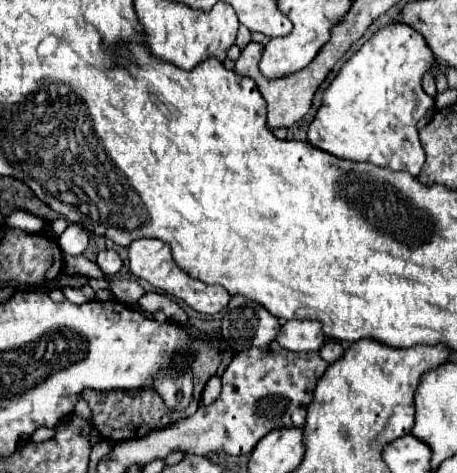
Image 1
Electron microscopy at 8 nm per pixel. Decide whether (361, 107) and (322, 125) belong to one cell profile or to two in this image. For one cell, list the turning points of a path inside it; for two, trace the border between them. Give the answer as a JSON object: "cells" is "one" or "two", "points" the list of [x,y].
{"cells":"one","points":[[341,116]]}

